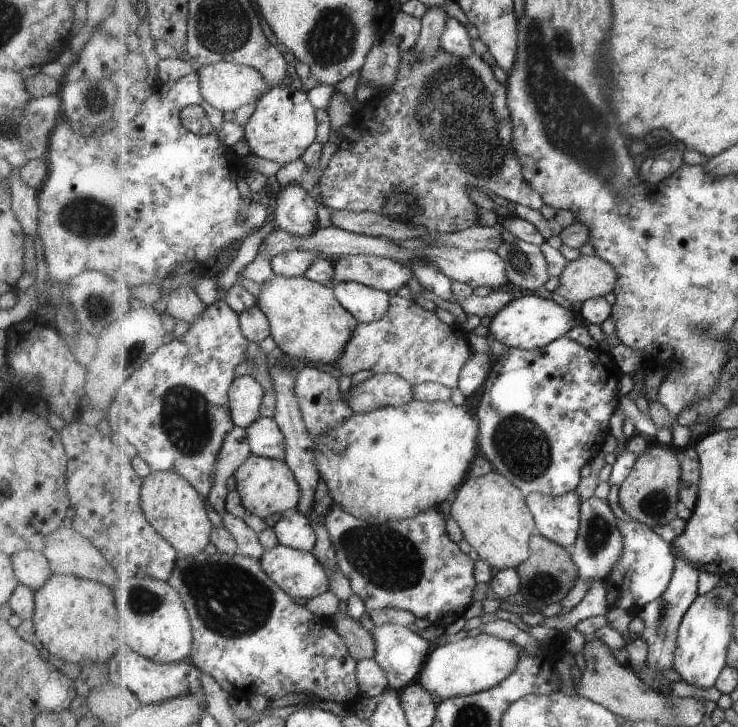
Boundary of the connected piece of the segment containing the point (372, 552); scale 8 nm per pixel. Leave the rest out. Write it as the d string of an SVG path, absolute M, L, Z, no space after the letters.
M339 503L331 507L323 523L337 552L337 564L367 610L395 607L411 611L416 617L443 628L450 627L465 616L465 612L473 604L473 590L477 584L474 573L476 562L459 548L459 543L449 538L447 519L443 518L439 505L427 507L413 518L387 521L383 524L363 521L347 512Z

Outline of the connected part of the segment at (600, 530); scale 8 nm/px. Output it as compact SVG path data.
M595 496L583 502L581 507L580 535L572 549L573 560L580 568L580 575L577 584L572 591L560 602L562 609L559 613L571 612L583 596L589 592L591 584L595 580L606 582L606 578L611 576L613 567L619 562L624 551L624 537L619 528L619 520L606 500Z

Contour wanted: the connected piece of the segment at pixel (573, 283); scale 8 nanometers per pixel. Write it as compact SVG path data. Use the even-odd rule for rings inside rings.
M579 255L567 262L559 275L557 294L571 304L583 304L593 297L603 297L617 286L616 268L597 255Z

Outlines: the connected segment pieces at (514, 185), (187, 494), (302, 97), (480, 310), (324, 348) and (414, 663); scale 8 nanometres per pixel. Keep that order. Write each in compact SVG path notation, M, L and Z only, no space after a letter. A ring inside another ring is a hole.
M414 48L405 51L402 53L402 63L398 70L397 82L391 89L373 96L354 114L350 124L353 132L353 147L346 150L343 150L343 148L337 150L329 161L327 168L324 170L319 184L324 204L329 207L329 210L351 211L354 213L371 211L384 214L385 203L388 203L393 193L407 193L416 198L415 207L418 208L418 212L409 219L399 219L399 221L403 221L404 223L411 221L418 227L427 227L430 231L438 233L456 233L472 227L477 222L477 216L475 214L477 214L477 208L479 207L469 198L467 188L476 188L489 196L492 194L501 196L506 198L511 204L517 203L531 209L541 210L543 208L544 198L540 192L537 192L525 180L523 164L516 155L516 150L512 143L514 126L512 123L512 112L507 104L508 84L509 82L507 81L502 84L499 80L495 81L493 68L479 54L473 53L470 57L463 58L442 50L436 57L418 57L414 55Z
M144 470L142 507L149 522L180 554L196 555L212 542L213 524L209 520L205 504L207 500L184 477L171 471Z
M297 85L273 87L263 95L245 127L245 138L252 152L267 160L277 162L281 167L301 159L317 138L316 105Z
M493 290L486 297L473 294L462 300L459 306L466 314L475 314L475 316L481 318L489 318L491 321L517 297L518 294L511 294L511 292L505 292L505 290Z
M273 275L261 288L259 306L269 317L272 338L289 357L328 369L337 364L356 328L361 324L349 309L340 303L333 287L312 281L305 276Z
M376 625L371 632L376 642L375 659L387 673L390 688L399 693L418 680L429 653L433 649L433 643L403 625Z

